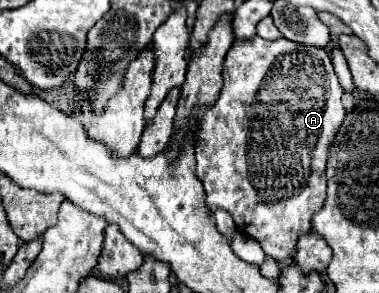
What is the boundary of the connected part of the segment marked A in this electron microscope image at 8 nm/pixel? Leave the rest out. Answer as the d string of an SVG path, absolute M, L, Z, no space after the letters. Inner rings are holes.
M254 35L248 41L234 41L230 51L226 53L222 77L224 77L224 85L222 85L220 97L210 109L206 109L204 119L200 123L200 131L198 131L198 139L196 139L196 177L204 185L206 205L208 205L210 211L226 209L234 217L238 231L256 239L262 245L262 249L268 257L282 261L296 249L298 233L312 229L312 217L324 205L324 197L326 197L326 177L324 177L324 173L326 173L326 163L328 163L328 149L334 143L334 137L336 137L336 133L338 133L338 129L344 121L344 107L342 107L344 89L338 83L338 77L334 73L334 65L332 65L328 51L318 49L318 47L300 45L300 43L288 41L284 37L274 39L274 41L266 41L258 35Z

